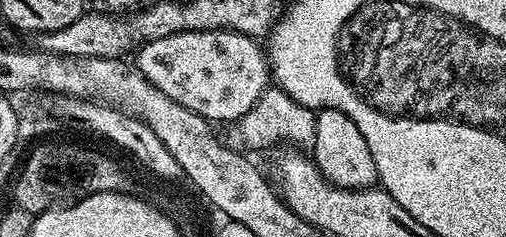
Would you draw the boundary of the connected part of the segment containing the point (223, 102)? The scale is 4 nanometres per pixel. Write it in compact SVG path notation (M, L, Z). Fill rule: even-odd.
M233 29L182 31L166 35L162 39L143 42L139 49L138 68L142 76L155 89L162 91L162 95L168 95L170 99L174 99L174 103L182 103L182 107L194 111L209 123L239 122L240 117L246 115L246 111L250 111L254 103L258 103L258 99L270 85L270 66L261 42L255 37L247 37L245 33L236 33Z

